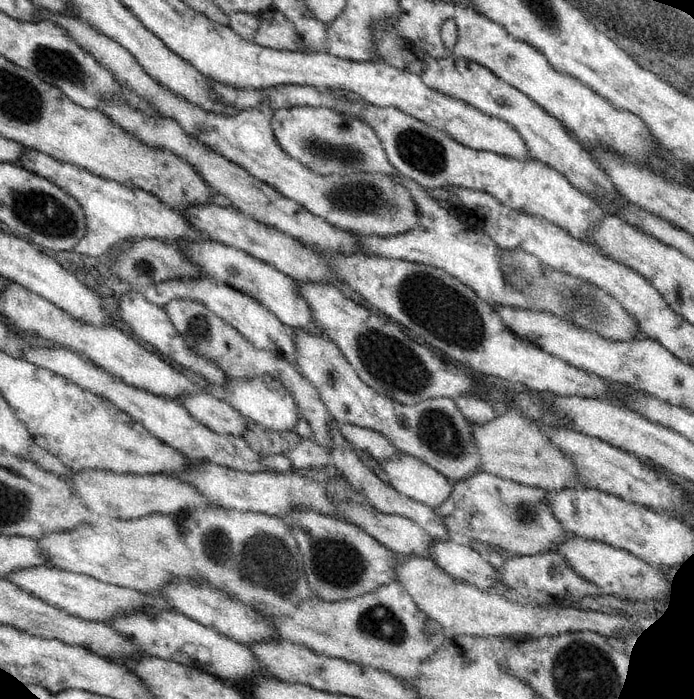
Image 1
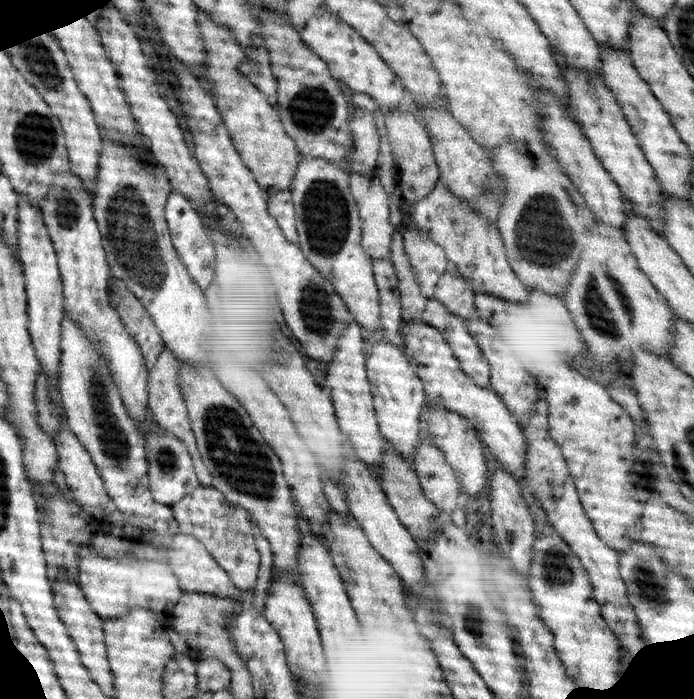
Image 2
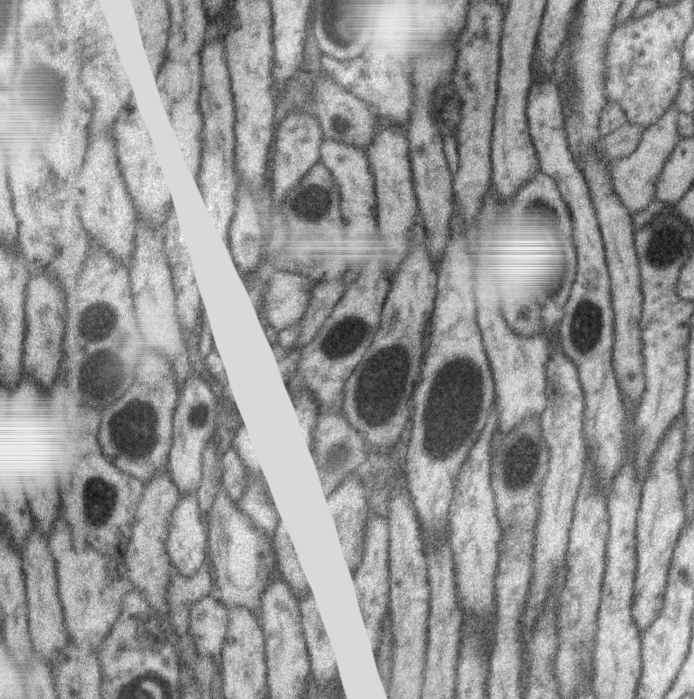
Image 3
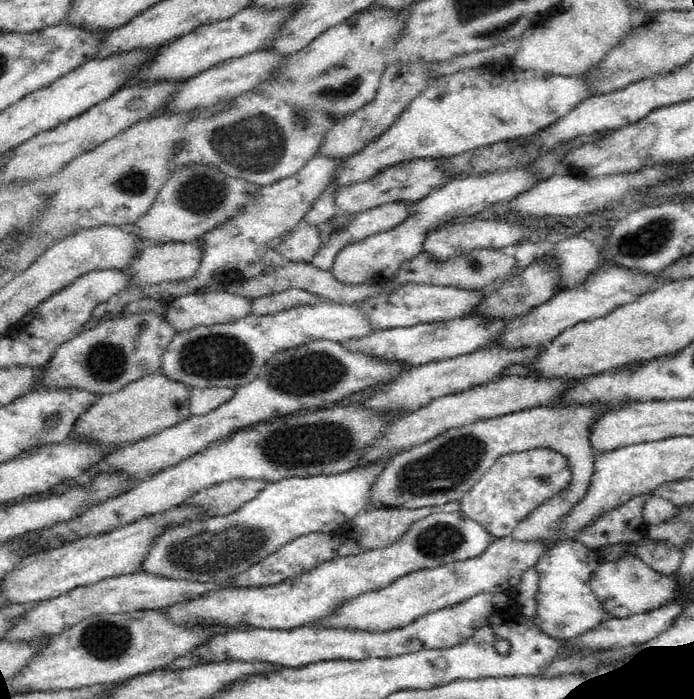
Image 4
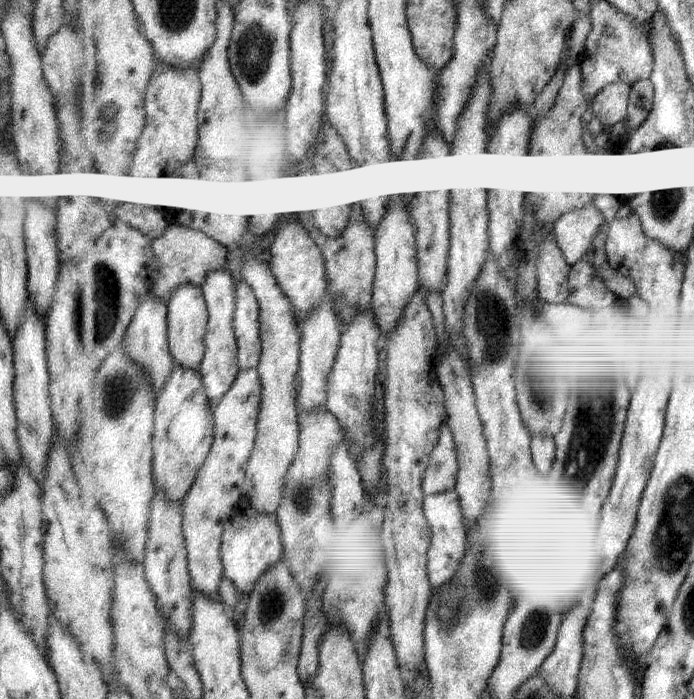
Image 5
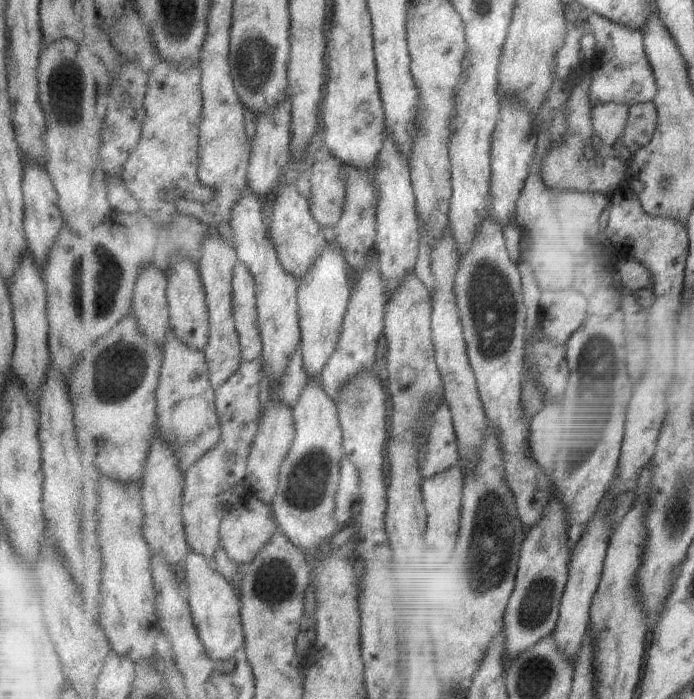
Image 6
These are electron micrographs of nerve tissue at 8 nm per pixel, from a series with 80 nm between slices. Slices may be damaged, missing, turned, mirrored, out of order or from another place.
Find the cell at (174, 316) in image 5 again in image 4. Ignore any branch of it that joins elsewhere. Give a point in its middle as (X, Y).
(458, 114)

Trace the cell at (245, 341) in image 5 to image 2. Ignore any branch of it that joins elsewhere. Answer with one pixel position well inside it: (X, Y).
(465, 352)

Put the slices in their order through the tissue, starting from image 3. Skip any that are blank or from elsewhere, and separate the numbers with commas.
3, 1, 4, 2, 6, 5

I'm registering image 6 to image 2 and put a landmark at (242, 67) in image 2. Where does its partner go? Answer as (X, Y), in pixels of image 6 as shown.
(318, 650)

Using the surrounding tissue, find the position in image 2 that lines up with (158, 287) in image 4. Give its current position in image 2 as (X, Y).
(392, 155)

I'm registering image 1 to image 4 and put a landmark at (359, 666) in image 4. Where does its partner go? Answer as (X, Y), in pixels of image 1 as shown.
(563, 118)

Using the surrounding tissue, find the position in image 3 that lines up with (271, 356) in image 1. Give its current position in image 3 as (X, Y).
(337, 273)

